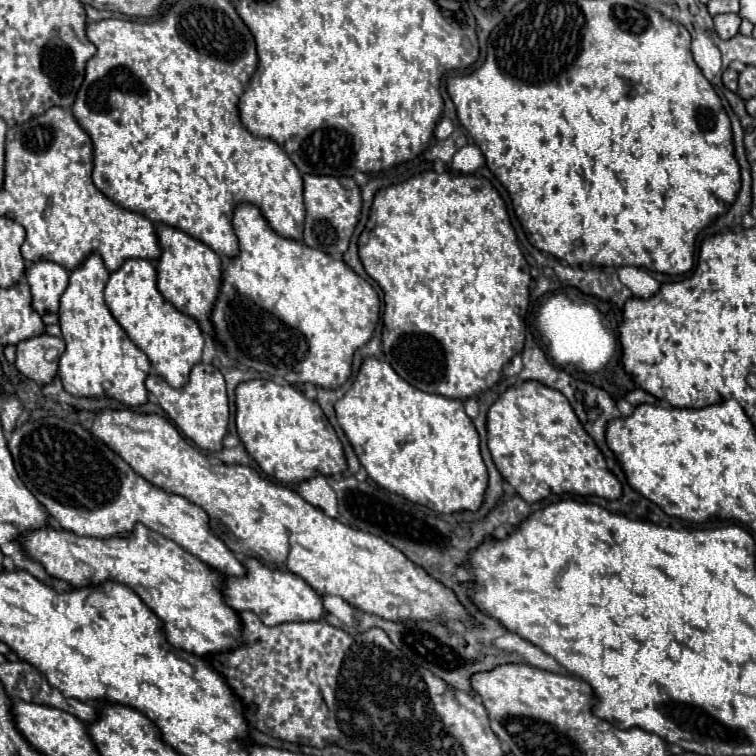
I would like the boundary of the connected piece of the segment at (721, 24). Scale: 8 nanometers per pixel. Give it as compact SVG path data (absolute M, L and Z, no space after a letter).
M720 14L714 16L714 30L722 40L730 40L740 30L740 16L738 14Z

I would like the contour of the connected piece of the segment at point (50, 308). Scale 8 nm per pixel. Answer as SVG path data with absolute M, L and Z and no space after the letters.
M34 262L26 268L26 280L32 292L32 308L38 314L58 312L58 302L68 286L68 272L54 262Z

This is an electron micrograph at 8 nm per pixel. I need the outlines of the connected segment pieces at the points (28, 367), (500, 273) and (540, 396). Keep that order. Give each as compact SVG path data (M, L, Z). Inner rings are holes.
M48 334L22 340L16 346L16 368L36 384L48 384L58 372L58 360L46 360L46 352L50 348L56 348L60 356L64 352L64 340Z
M426 170L402 184L392 184L388 188L380 188L374 196L370 216L366 222L364 232L358 236L358 254L364 264L364 270L370 278L378 282L378 286L384 292L384 328L382 328L382 352L384 360L394 368L398 376L402 376L408 384L416 386L418 390L430 392L430 394L442 394L456 400L466 400L470 396L480 394L482 390L494 386L502 376L502 366L514 356L522 352L524 346L524 312L528 306L528 286L530 286L530 268L524 260L524 254L518 246L516 234L512 230L506 204L500 198L500 194L494 190L494 186L474 174L456 174L450 170L434 172Z
M534 380L510 386L504 394L498 396L498 400L488 410L486 436L498 472L526 502L536 502L550 494L596 494L606 500L616 500L622 492L620 482L606 468L602 452L582 428L580 420L570 408L570 402L566 400L566 396L562 396L562 392L554 388L546 388L544 384L538 384Z

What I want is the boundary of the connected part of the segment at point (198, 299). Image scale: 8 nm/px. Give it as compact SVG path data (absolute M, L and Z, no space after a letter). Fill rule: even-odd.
M158 224L156 234L158 234L158 244L160 244L160 258L156 260L160 294L170 304L174 304L180 312L196 318L200 322L200 328L212 336L212 324L208 316L220 288L220 274L222 274L220 256L214 250L210 250L206 244L202 244L200 240L188 236L186 232L178 228Z

